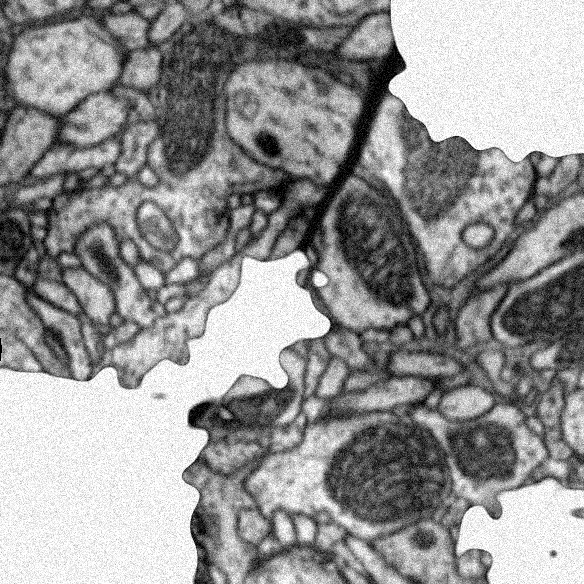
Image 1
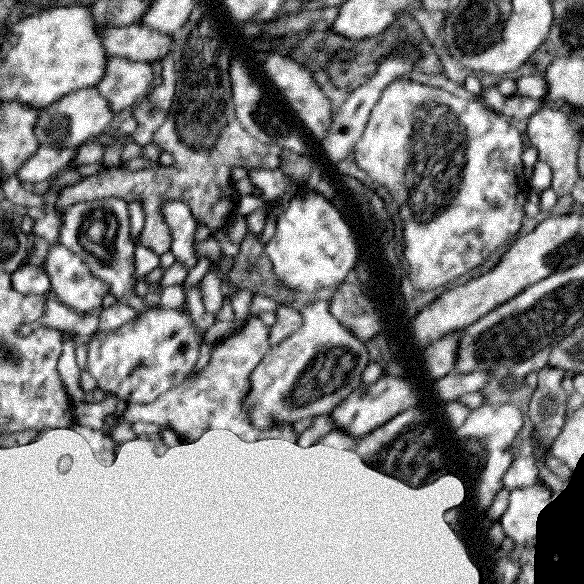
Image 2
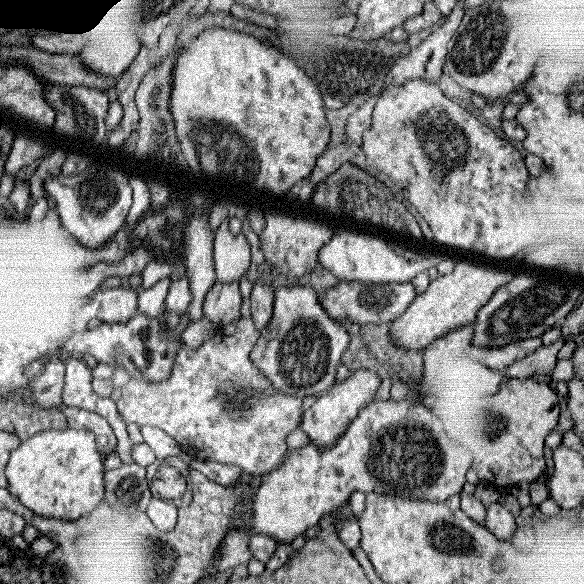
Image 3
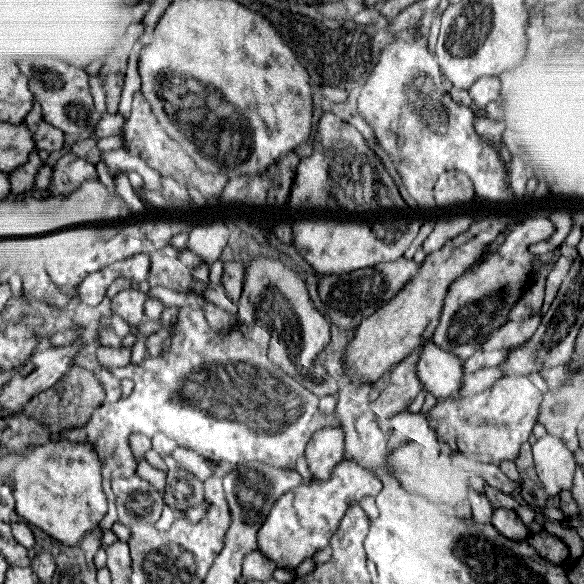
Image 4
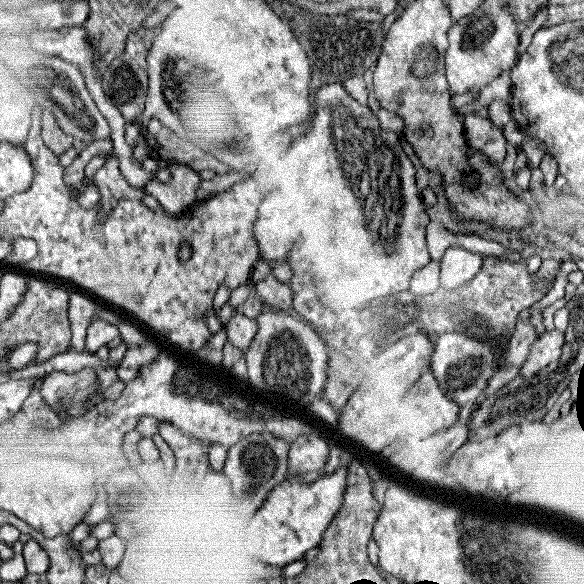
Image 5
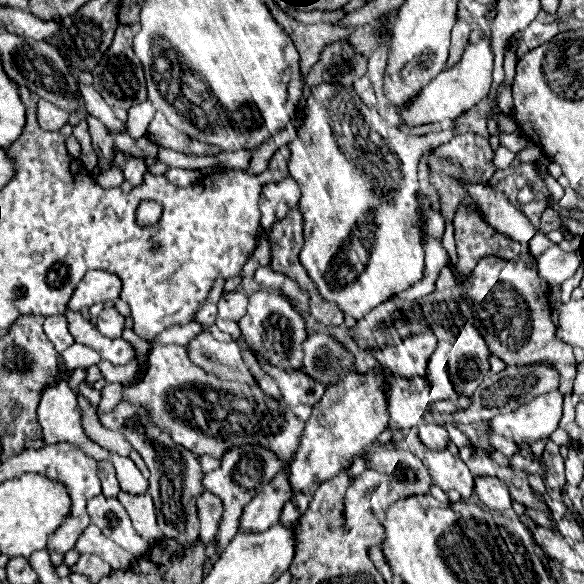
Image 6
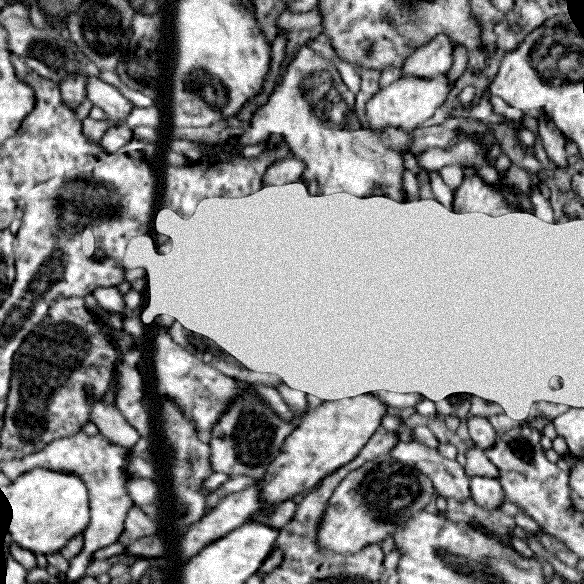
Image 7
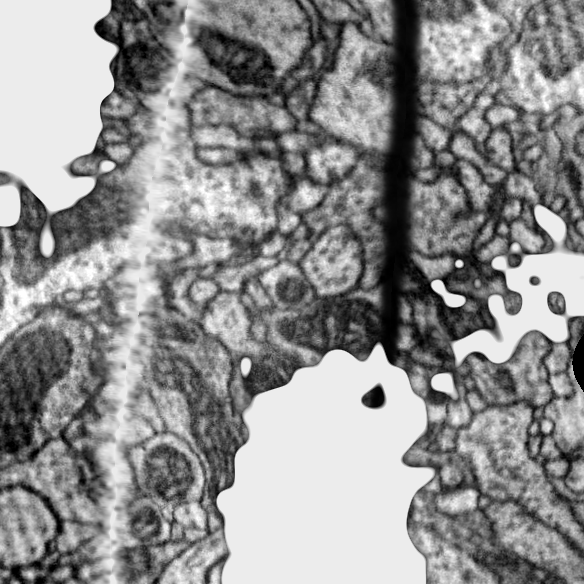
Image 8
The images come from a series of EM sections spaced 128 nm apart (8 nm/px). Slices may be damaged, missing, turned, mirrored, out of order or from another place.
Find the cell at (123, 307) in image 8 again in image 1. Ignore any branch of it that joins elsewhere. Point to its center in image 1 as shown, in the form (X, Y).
(127, 331)

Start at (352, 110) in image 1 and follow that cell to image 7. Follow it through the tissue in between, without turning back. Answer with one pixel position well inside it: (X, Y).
(190, 71)

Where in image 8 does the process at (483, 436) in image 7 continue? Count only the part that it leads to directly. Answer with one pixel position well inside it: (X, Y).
(459, 416)

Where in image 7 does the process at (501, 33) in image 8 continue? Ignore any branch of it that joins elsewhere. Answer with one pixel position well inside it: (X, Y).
(368, 32)

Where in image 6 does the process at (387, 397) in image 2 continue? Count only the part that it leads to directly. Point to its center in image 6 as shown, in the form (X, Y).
(264, 510)

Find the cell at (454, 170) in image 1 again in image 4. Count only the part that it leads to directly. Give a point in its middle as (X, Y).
(413, 118)

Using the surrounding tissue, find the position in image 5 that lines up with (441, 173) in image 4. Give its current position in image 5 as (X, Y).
(446, 163)

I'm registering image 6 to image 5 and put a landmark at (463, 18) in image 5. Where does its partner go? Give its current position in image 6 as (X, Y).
(462, 32)

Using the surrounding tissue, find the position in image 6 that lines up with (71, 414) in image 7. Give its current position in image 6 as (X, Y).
(33, 429)

